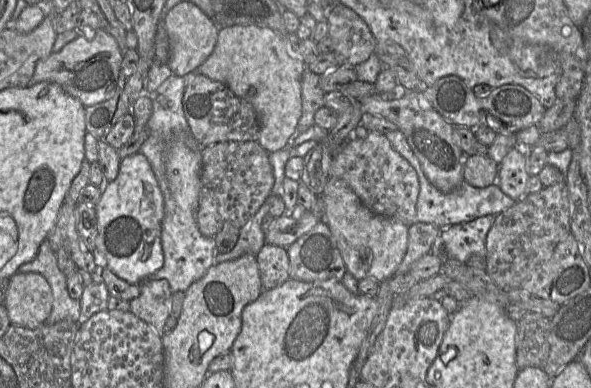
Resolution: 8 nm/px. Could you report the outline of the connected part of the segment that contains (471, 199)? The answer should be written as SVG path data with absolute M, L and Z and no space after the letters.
M398 129L389 131L385 135L392 147L411 164L417 173L420 184L416 203L418 222L433 224L444 229L454 224L470 222L481 216L498 215L515 205L516 201L504 194L495 183L485 188L477 188L463 180L454 190L442 192L424 174L421 164L409 146L405 135Z

